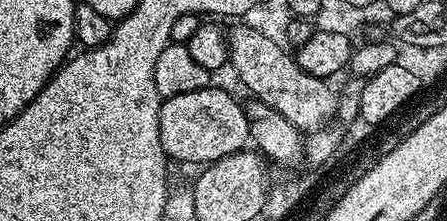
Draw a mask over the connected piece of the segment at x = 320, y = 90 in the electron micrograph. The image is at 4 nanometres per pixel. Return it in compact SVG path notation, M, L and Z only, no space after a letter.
M238 23L228 33L230 43L229 64L234 65L242 85L255 101L263 101L272 111L280 111L288 123L292 123L299 131L311 131L323 128L330 123L334 112L339 112L340 97L330 90L329 80L308 75L308 71L301 69L293 52L285 53L283 46L277 41L260 35L245 23Z

